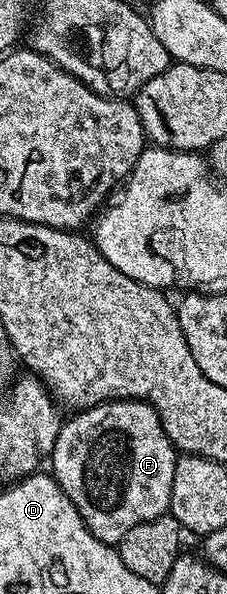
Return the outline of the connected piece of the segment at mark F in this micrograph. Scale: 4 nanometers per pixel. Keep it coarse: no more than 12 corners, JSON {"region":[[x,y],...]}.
{"region":[[146,400],[63,421],[52,474],[117,544],[169,511],[176,447]]}

